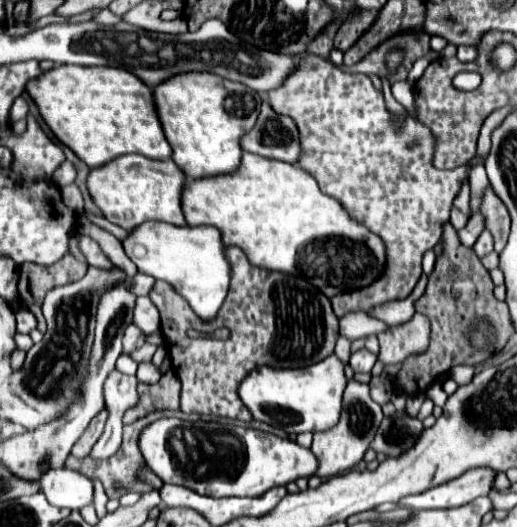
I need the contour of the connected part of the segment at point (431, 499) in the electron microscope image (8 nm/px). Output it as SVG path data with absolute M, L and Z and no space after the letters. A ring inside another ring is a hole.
M477 467L469 469L461 477L447 481L445 485L433 487L425 493L405 497L405 501L399 501L401 507L409 507L411 511L415 509L451 509L451 507L461 507L471 503L473 499L481 495L489 495L493 489L497 471L489 467Z

